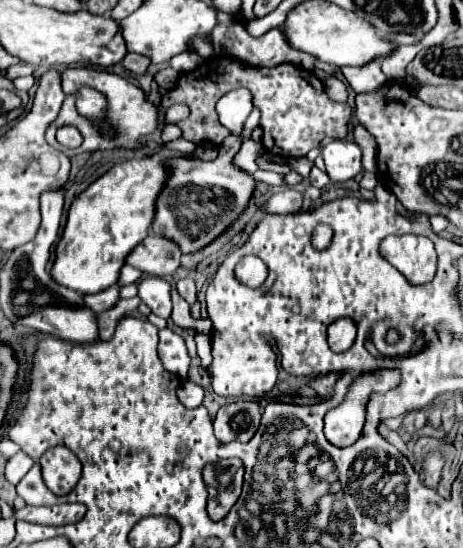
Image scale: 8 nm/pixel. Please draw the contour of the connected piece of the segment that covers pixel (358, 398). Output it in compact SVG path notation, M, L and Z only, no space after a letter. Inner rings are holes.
M375 368L371 372L361 372L353 378L353 384L349 386L343 402L333 408L337 412L327 412L327 416L324 417L323 432L331 444L335 446L351 446L359 440L361 436L361 430L363 430L363 424L365 424L365 414L367 414L367 402L371 400L371 394L385 394L393 388L397 388L401 382L401 370L399 368Z

